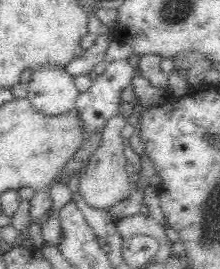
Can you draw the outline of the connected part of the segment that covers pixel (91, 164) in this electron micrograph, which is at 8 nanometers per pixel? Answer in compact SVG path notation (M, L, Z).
M120 114L113 115L101 130L102 142L88 158L86 173L79 179L79 192L82 199L94 207L94 209L107 209L124 200L130 195L134 186L134 173L132 171L134 161L124 143L121 131L128 124Z

